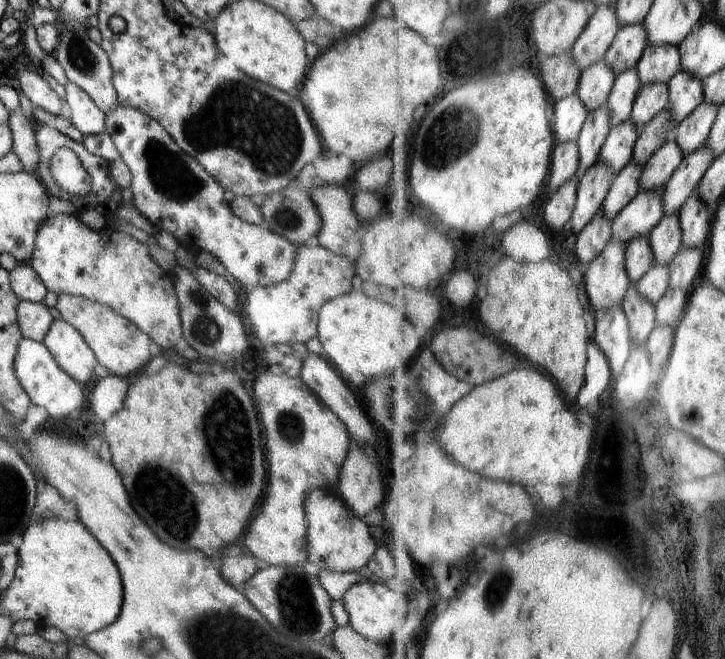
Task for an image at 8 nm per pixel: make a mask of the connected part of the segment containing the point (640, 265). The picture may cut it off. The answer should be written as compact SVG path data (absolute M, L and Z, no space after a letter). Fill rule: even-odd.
M652 237L632 240L626 250L626 270L630 276L631 284L636 286L654 268L656 264L656 253L652 248Z

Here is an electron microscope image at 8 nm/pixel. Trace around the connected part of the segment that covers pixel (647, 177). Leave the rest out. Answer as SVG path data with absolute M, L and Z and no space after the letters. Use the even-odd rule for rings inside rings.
M670 139L645 167L642 174L642 190L666 190L685 156L678 141Z

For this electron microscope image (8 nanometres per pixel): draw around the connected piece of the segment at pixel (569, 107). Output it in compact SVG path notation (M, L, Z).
M580 95L566 96L556 102L556 136L560 142L578 142L590 110Z

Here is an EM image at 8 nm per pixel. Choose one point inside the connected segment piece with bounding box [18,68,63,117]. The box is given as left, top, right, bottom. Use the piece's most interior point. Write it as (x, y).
(31, 83)

